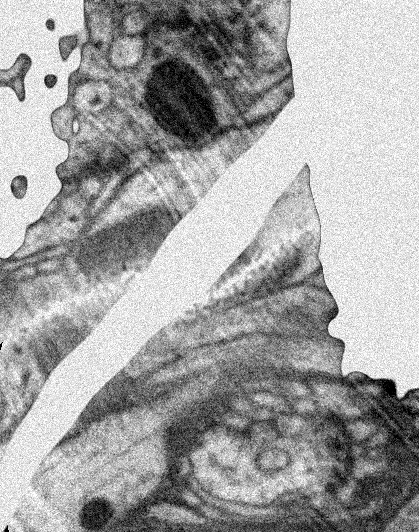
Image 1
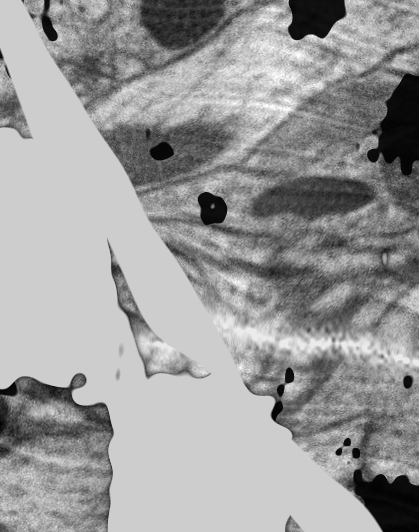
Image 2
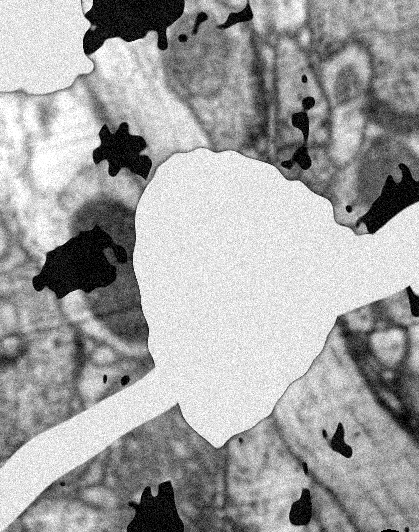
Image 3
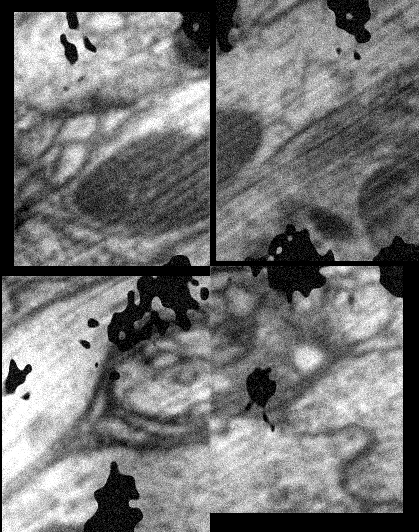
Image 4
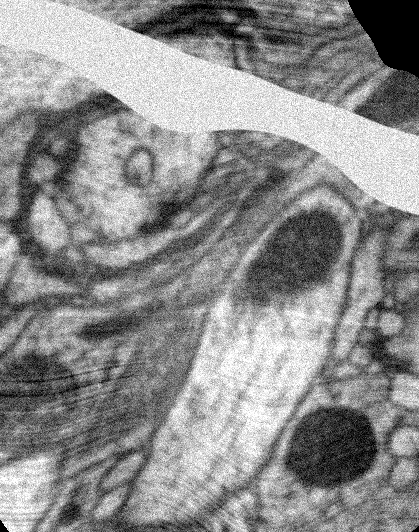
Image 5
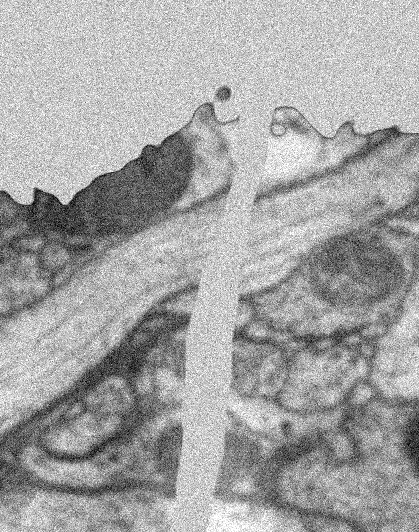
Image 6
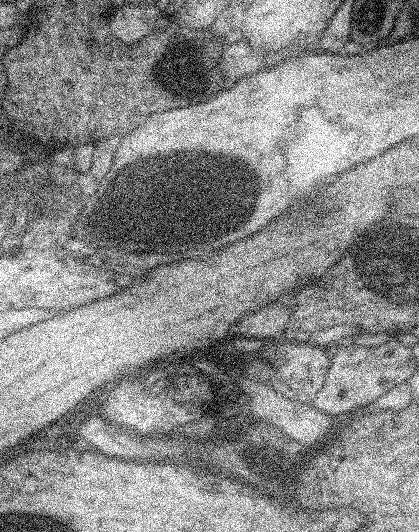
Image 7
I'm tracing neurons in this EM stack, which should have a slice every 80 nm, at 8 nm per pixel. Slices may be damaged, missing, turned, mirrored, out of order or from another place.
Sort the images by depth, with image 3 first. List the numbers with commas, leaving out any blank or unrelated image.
3, 6, 7, 4, 1, 2, 5

